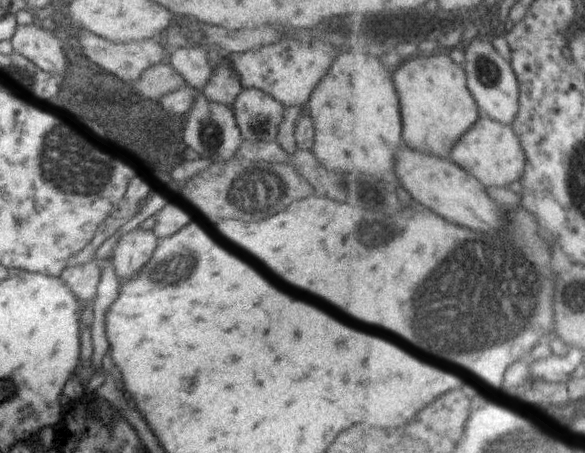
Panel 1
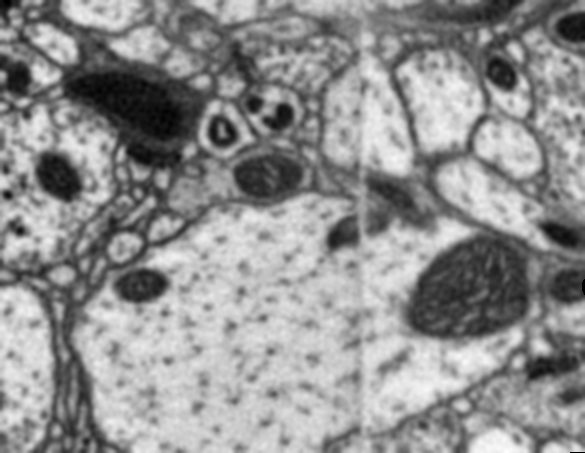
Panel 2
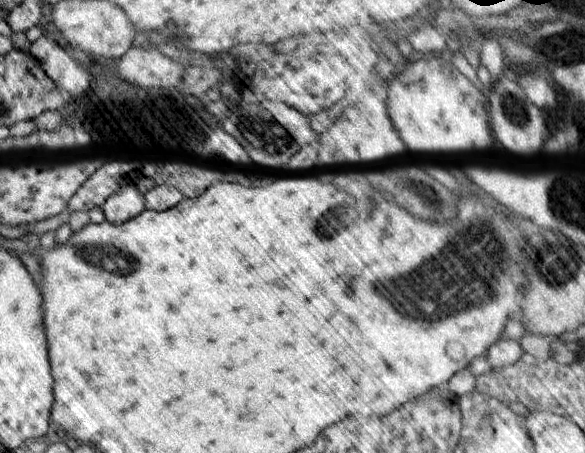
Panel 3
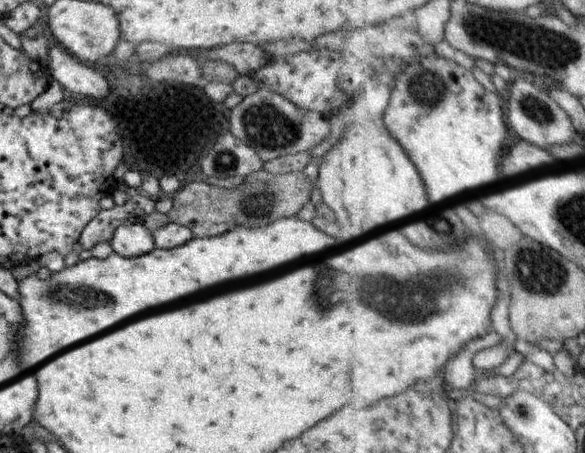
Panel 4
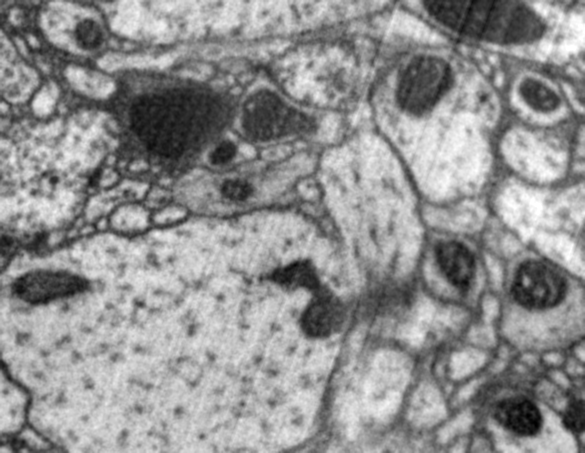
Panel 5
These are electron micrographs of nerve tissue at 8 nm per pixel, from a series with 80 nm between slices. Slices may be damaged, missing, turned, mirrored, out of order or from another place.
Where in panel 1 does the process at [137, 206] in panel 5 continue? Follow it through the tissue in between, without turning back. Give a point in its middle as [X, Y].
[131, 254]

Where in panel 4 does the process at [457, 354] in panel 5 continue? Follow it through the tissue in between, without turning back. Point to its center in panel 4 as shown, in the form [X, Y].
[461, 371]

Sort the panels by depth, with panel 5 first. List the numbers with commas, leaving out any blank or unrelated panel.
5, 4, 3, 2, 1

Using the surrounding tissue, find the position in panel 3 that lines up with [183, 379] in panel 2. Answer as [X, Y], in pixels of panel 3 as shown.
[183, 367]

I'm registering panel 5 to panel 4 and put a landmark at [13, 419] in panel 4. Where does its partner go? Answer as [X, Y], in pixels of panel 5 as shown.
[18, 432]

